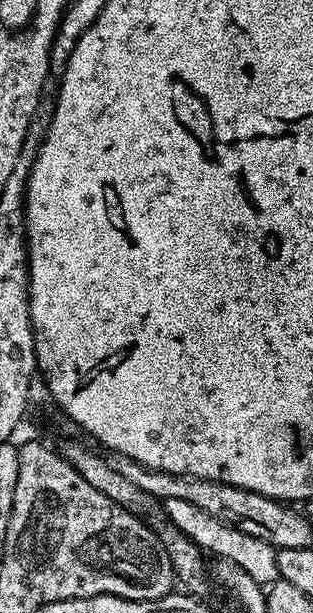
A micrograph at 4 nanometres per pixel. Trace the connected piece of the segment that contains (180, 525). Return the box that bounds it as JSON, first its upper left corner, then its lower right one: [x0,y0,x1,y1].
[164,499,279,587]

